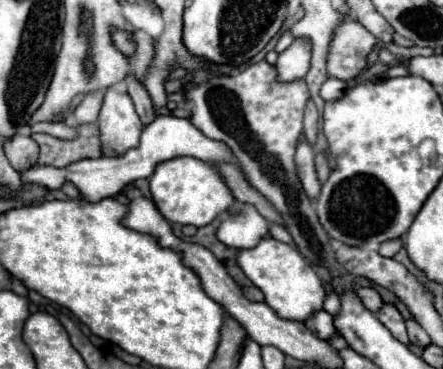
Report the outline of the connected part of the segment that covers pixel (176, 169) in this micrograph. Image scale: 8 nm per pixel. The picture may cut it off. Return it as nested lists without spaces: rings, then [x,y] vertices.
[[[179,156],[173,160],[161,162],[151,174],[149,186],[151,186],[151,196],[157,210],[171,224],[179,224],[179,226],[185,226],[185,224],[191,224],[197,228],[207,226],[219,214],[227,212],[235,204],[235,198],[227,188],[221,172],[213,164],[191,156]]]

